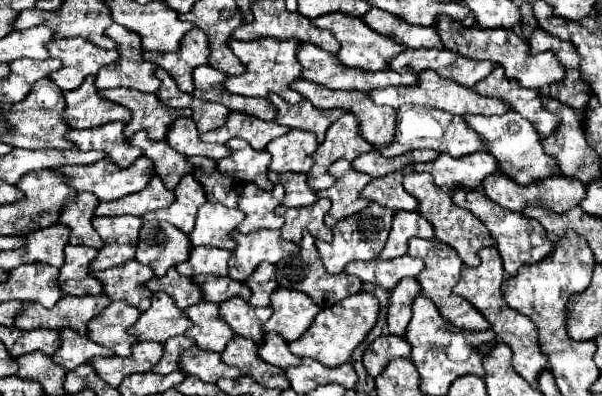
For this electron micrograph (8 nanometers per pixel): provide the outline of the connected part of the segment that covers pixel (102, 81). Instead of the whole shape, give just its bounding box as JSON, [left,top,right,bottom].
[95,23,161,93]

